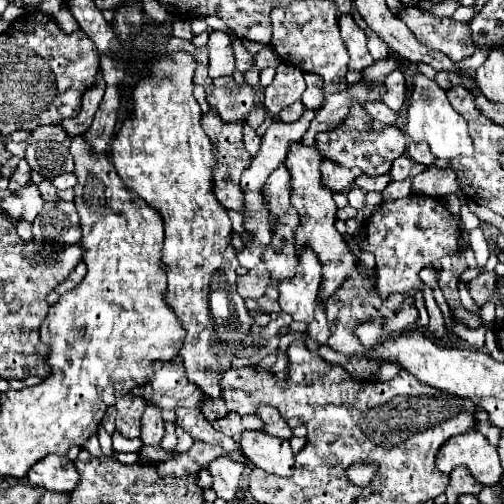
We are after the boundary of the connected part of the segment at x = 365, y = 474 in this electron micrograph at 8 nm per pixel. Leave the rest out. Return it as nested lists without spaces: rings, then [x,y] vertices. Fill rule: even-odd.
[[[358,462],[352,464],[350,468],[346,468],[346,478],[350,480],[350,484],[358,486],[358,488],[366,488],[372,484],[372,480],[378,474],[378,466],[374,464],[366,464],[366,462]]]

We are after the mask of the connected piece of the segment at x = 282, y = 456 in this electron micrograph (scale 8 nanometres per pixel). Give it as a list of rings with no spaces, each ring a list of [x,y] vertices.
[[[244,430],[240,440],[244,456],[258,468],[276,474],[290,476],[294,472],[294,452],[288,440],[270,436],[264,430]]]

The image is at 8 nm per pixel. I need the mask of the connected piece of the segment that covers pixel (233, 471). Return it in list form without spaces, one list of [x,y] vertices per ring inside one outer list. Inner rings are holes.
[[[220,456],[210,463],[208,471],[213,477],[212,490],[218,498],[228,502],[236,496],[243,470],[244,464],[234,462],[225,456]]]

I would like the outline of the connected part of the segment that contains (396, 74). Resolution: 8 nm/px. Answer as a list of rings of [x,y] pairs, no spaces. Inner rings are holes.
[[[400,70],[390,72],[384,80],[384,88],[386,88],[386,92],[382,94],[382,102],[386,106],[390,106],[394,112],[398,112],[404,106],[404,98],[406,98],[404,74]]]

